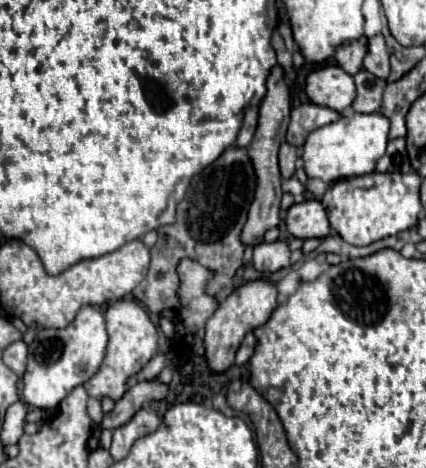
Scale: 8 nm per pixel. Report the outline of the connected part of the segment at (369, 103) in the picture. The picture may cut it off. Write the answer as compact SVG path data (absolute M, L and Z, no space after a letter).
M366 69L356 73L354 81L356 81L358 95L352 103L352 109L356 113L374 113L374 111L378 111L380 105L382 105L382 91L386 87L386 81L378 79L378 77L372 77L372 73L368 73Z

